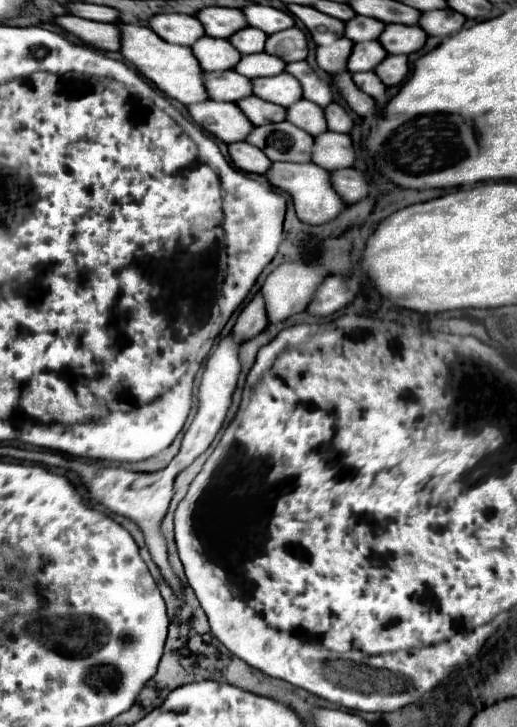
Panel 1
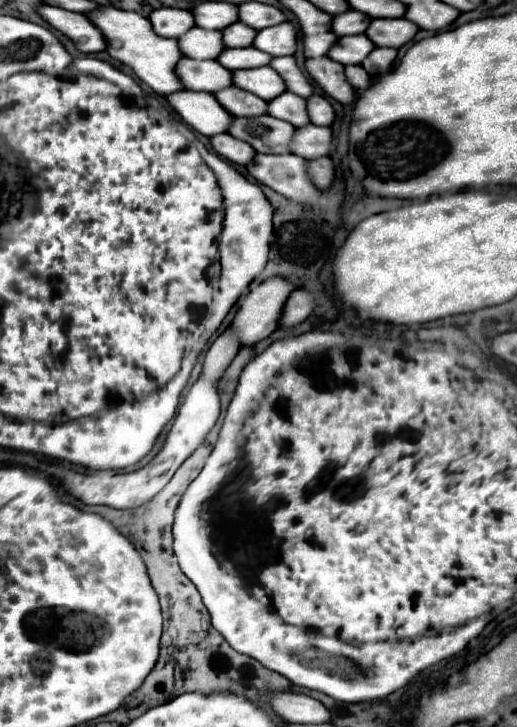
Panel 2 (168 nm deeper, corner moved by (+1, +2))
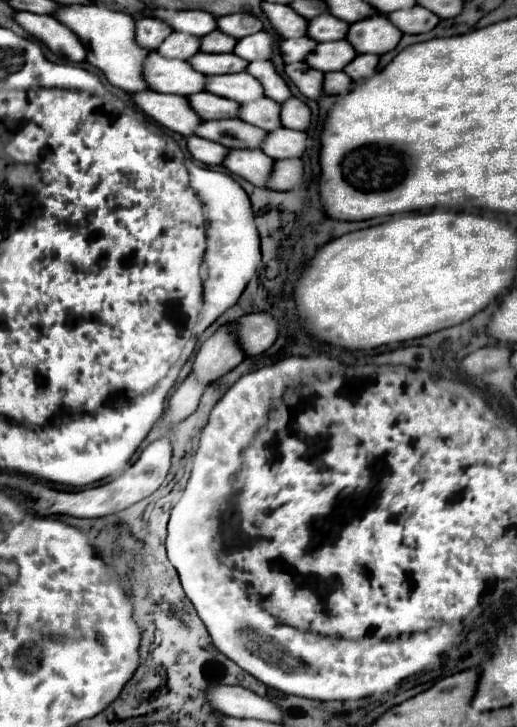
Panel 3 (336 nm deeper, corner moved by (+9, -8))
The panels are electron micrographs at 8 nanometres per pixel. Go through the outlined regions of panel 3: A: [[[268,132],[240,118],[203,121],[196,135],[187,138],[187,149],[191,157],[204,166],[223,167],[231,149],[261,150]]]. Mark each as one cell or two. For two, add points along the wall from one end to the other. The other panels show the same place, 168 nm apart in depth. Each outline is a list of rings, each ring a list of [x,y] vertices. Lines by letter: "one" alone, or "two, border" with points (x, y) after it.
A: two, border (196, 135), (214, 140), (229, 149)

